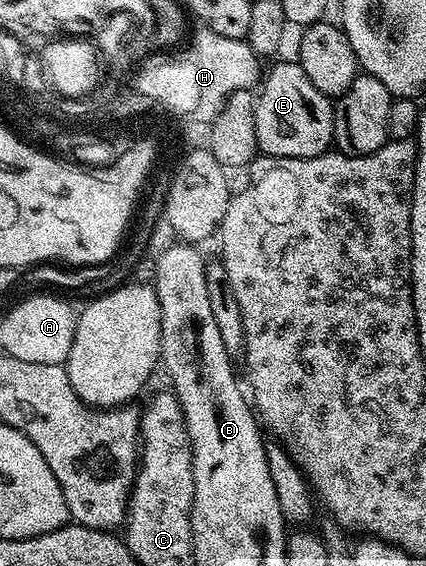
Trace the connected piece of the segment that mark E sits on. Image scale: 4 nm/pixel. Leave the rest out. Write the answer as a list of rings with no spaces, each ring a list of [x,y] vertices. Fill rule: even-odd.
[[[297,60],[282,61],[261,78],[256,93],[256,139],[259,150],[268,157],[318,157],[331,148],[334,105],[331,98],[316,91]]]

